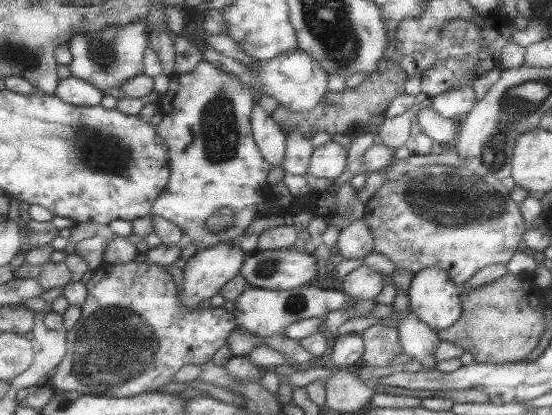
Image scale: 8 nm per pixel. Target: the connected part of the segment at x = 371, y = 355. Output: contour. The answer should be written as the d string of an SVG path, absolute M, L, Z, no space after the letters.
M374 324L359 334L363 340L361 366L387 367L391 359L401 353L396 328Z

